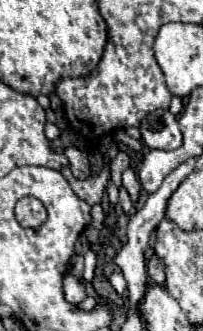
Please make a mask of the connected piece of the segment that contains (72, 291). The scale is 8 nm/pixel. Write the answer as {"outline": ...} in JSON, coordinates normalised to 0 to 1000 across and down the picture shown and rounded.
{"outline":[[[325,831],[315,837],[315,897],[335,903],[335,915],[374,921],[394,915],[414,897],[424,897],[424,867],[404,849],[384,849],[374,837],[355,831]]]}

